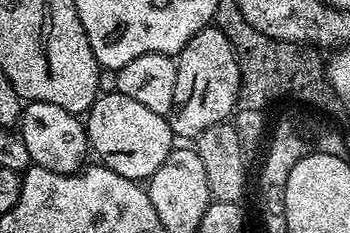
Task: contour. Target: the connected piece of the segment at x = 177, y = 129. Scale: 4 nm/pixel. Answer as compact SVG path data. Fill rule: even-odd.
M215 24L203 26L176 58L174 104L166 115L173 135L195 140L206 128L229 121L232 109L237 109L240 88L240 62L230 40Z

